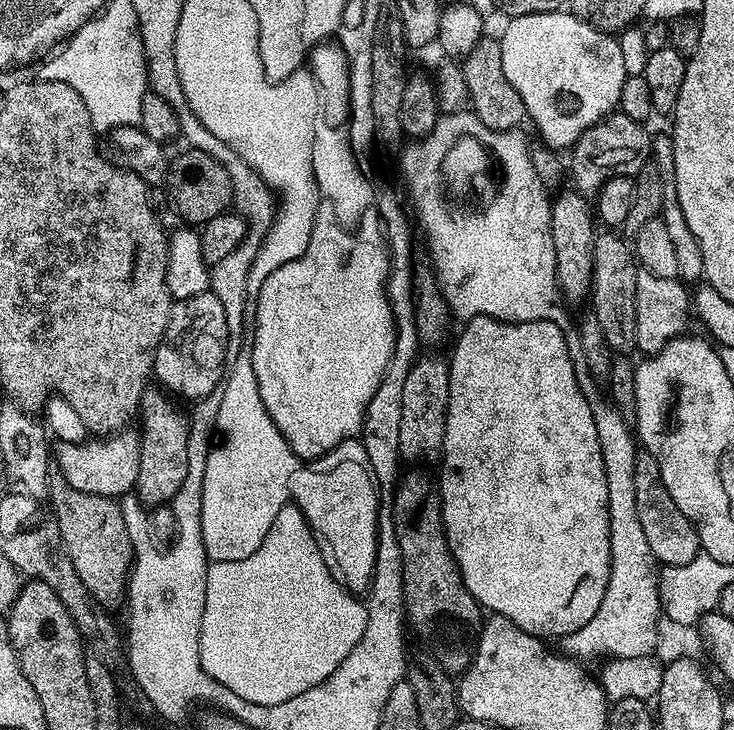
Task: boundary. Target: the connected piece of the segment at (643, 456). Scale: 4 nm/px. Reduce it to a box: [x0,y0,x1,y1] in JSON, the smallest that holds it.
[634,452,702,567]

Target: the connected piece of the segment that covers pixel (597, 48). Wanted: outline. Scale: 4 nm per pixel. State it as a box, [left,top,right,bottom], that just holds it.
[499,10,629,149]

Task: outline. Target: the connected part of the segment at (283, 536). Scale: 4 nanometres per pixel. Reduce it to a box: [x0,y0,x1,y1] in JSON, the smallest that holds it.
[200,503,366,706]

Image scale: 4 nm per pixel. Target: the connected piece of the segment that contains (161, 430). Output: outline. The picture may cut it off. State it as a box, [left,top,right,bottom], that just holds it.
[134,391,188,505]

